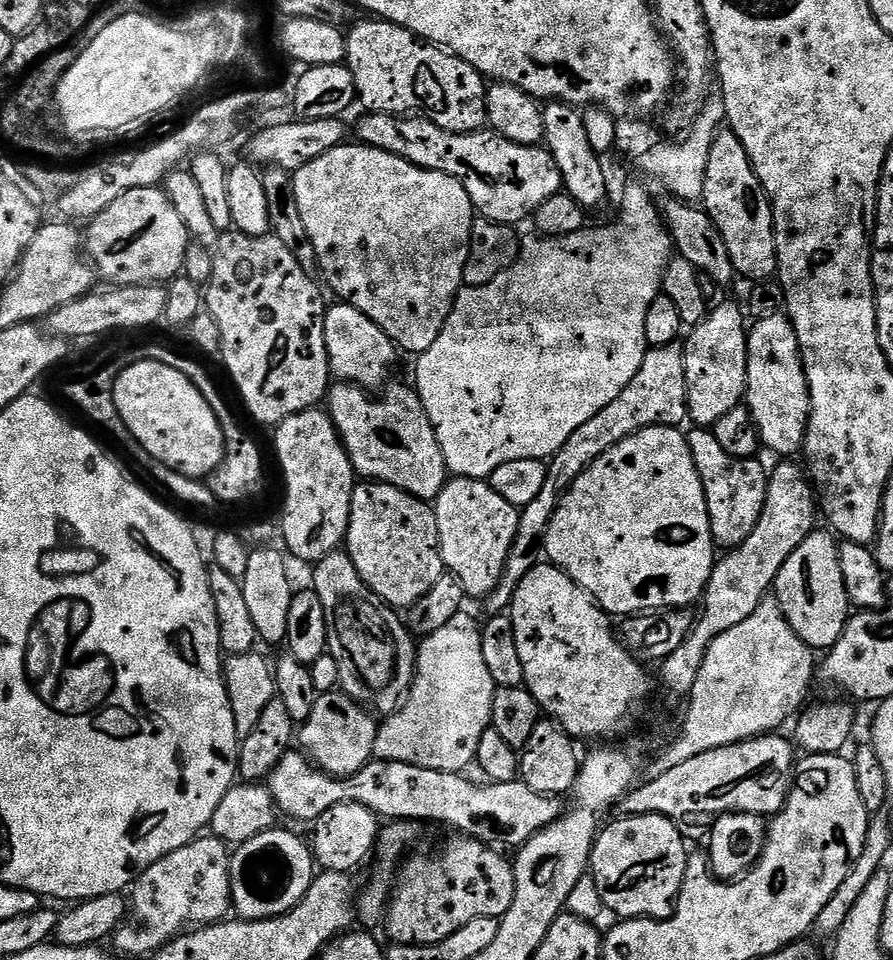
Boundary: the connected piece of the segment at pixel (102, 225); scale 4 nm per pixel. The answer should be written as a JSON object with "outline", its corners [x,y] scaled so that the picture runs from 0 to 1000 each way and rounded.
{"outline":[[[183,195],[141,198],[137,206],[123,210],[114,223],[97,234],[96,267],[104,280],[120,295],[135,300],[156,296],[183,297],[203,286],[213,247],[195,210]]]}

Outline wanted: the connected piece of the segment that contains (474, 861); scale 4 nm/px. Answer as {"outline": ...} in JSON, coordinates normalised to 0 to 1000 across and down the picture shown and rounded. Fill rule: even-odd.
{"outline":[[[518,869],[507,870],[507,875],[502,875],[494,885],[493,892],[461,892],[458,891],[450,900],[450,911],[447,914],[446,920],[442,922],[439,930],[439,940],[434,943],[434,956],[432,959],[432,972],[434,971],[436,980],[439,983],[489,983],[499,977],[504,977],[504,973],[508,973],[508,969],[517,969],[517,965],[522,965],[522,960],[531,960],[531,956],[549,956],[550,954],[562,956],[571,948],[571,944],[576,940],[576,931],[578,930],[578,905],[574,897],[569,896],[564,892],[559,892],[554,882],[541,879],[539,875],[532,875],[530,871],[521,871]]]}

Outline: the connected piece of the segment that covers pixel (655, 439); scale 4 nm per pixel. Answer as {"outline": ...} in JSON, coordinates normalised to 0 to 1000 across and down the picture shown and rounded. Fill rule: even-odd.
{"outline":[[[732,444],[723,448],[714,448],[705,456],[692,460],[679,473],[671,475],[652,494],[647,494],[645,501],[637,506],[636,511],[627,519],[625,531],[614,545],[611,560],[609,561],[609,579],[636,599],[636,601],[652,615],[662,619],[664,625],[685,644],[702,644],[716,642],[718,638],[732,638],[741,633],[770,633],[783,626],[788,620],[791,610],[795,606],[797,591],[804,582],[804,568],[797,561],[795,552],[795,535],[791,527],[791,515],[786,506],[786,498],[777,485],[777,477],[773,473],[770,455],[761,446]]]}

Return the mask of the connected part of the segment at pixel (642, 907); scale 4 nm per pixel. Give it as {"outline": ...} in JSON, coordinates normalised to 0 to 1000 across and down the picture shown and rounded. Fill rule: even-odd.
{"outline":[[[737,848],[722,850],[699,850],[686,858],[677,857],[671,864],[667,877],[663,881],[661,910],[674,931],[674,940],[682,951],[691,950],[691,955],[704,958],[725,956],[748,958],[757,949],[757,935],[768,910],[773,884],[766,880],[766,871],[760,867],[758,855],[748,854]]]}

